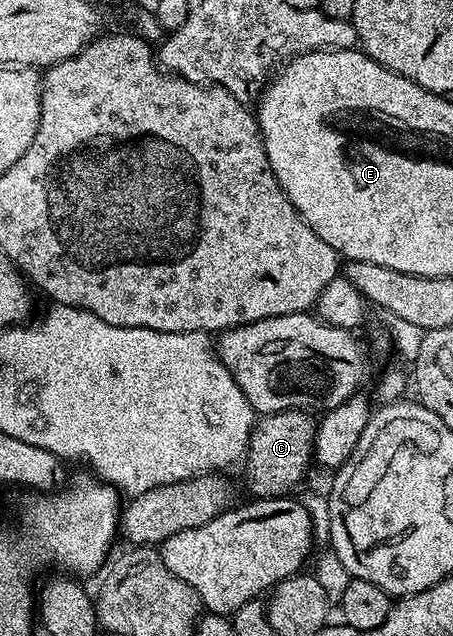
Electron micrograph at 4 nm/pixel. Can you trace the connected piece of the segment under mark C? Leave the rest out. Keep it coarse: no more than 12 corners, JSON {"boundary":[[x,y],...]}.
{"boundary":[[313,413],[259,417],[244,467],[254,498],[281,498],[314,462]]}

